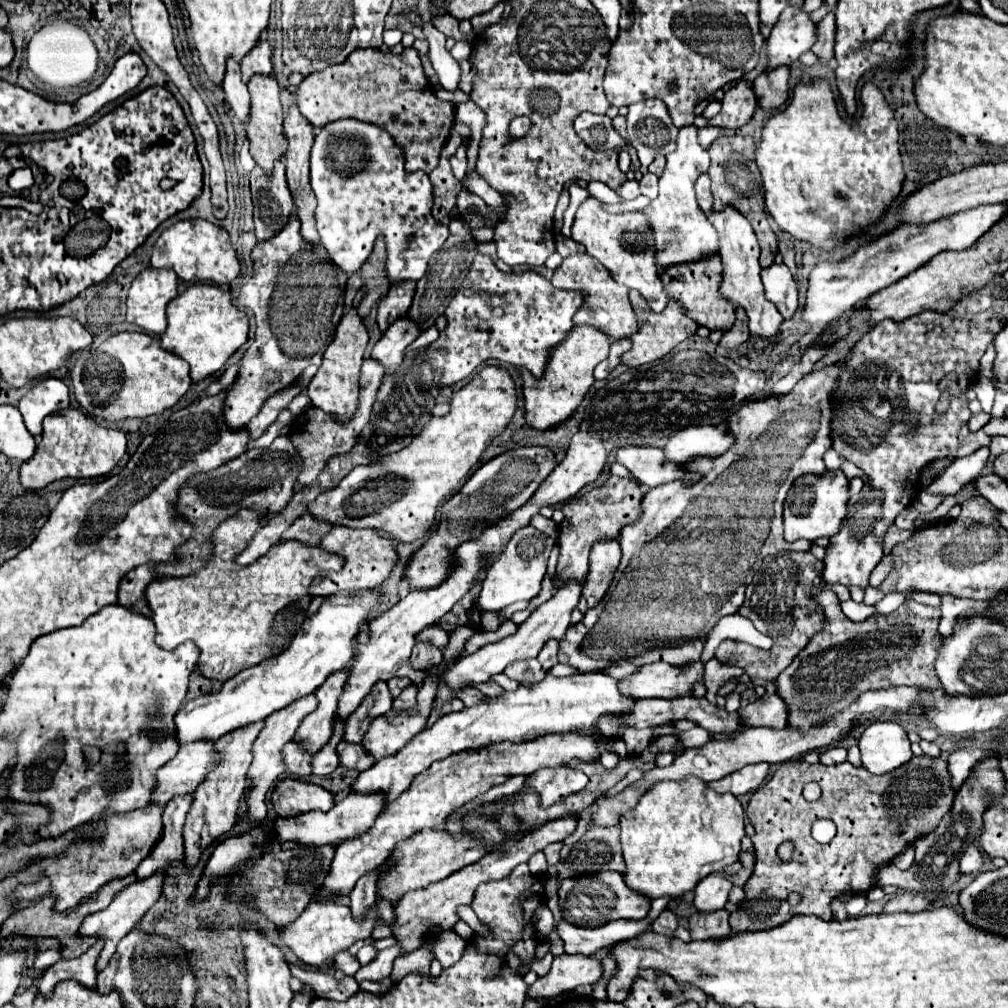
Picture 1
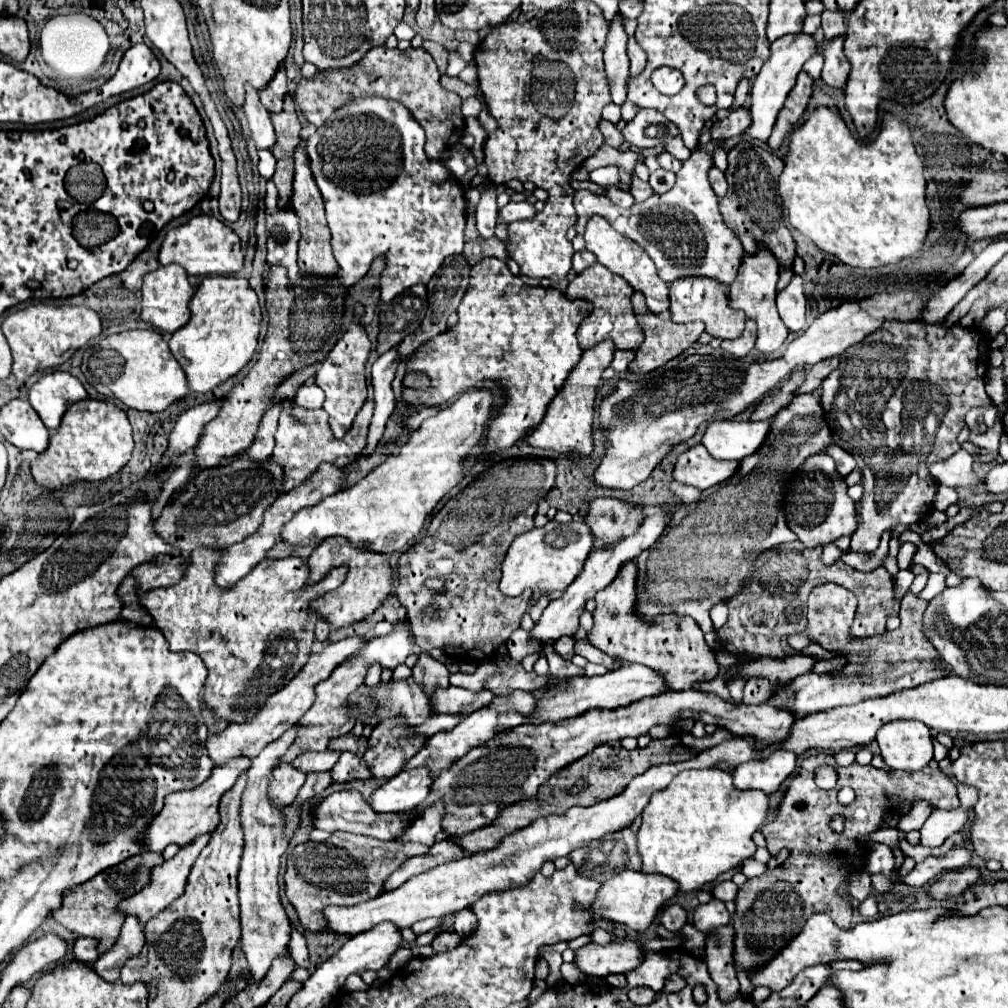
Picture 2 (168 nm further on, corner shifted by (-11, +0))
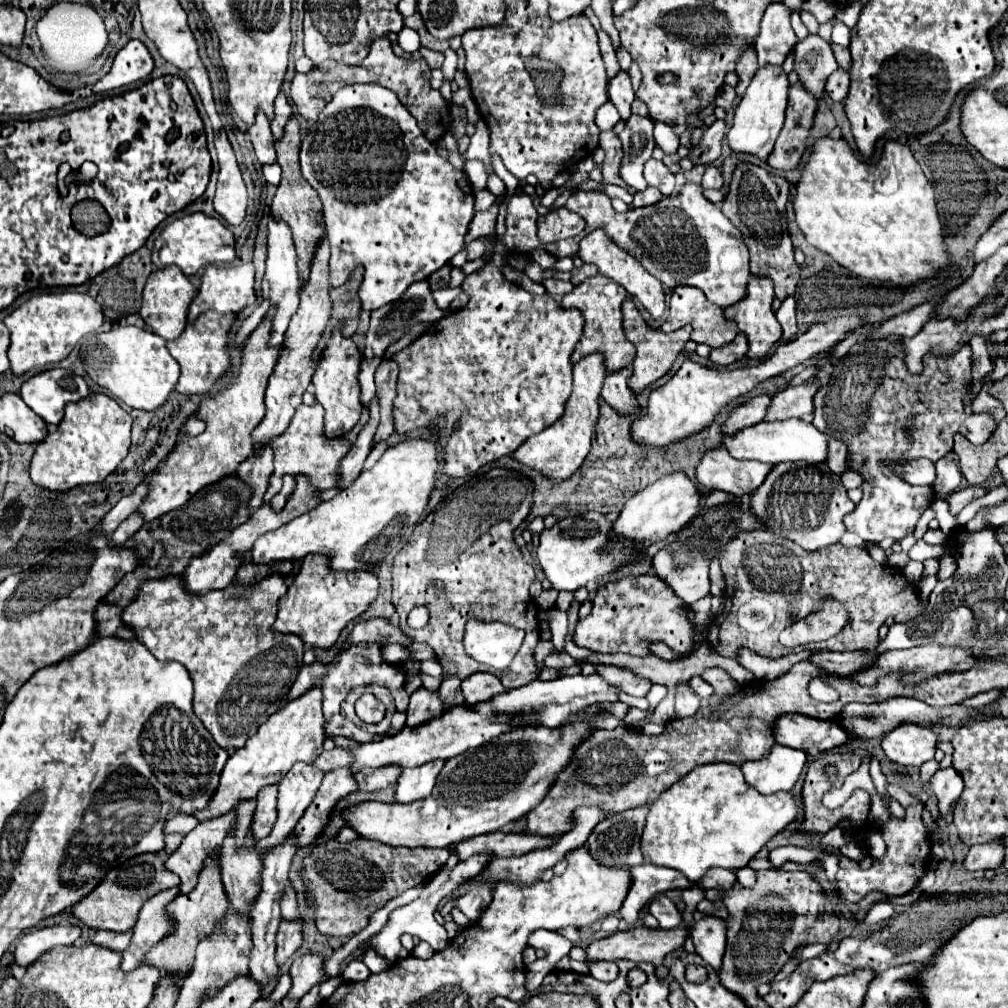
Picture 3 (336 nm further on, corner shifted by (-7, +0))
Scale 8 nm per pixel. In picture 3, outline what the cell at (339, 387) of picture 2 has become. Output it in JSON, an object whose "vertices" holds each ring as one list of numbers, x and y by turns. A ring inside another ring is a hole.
{"vertices":[[340,339,326,345,322,351,322,359,316,365,316,373,312,377,312,385,316,387,316,399,326,409,326,437,342,437,346,435,360,419,362,403,360,403,360,385,358,385,358,367,360,367,360,351,352,339]]}

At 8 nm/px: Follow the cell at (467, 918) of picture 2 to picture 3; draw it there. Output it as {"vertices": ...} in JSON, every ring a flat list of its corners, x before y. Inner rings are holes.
{"vertices":[[478,883,478,885,472,885,468,893,456,899,454,903,466,917,476,921,482,915,484,907,488,907,490,901,492,901,492,889,486,883]]}

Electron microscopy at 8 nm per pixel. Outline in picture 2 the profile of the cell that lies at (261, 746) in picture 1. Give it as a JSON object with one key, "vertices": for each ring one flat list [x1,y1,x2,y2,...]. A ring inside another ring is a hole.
{"vertices":[[290,727,282,737,268,743,256,759,252,759,252,765,248,769,248,785,244,789,244,799,240,807,242,827,244,827,244,853,238,873,238,889,240,889,240,923,242,923,242,951,248,959,250,973,254,983,260,983,272,961,278,957,288,955,288,943,290,943,290,921,284,913,284,907,280,903,280,887,278,887,278,869,280,869,280,857,288,847,288,839,284,835,286,819,284,809,274,807,268,787,272,783,272,771,280,763,282,755,288,751,288,747,294,743,300,727]]}

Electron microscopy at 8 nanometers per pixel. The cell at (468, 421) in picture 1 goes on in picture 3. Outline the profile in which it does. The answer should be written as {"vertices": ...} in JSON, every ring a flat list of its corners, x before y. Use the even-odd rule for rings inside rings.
{"vertices":[[406,439,396,447,388,447,370,471,362,471,360,477,334,499,322,501,318,507,290,523,264,533,254,543,250,561,302,561,308,553,318,553,326,557,332,571,374,573,386,561,392,547,400,543,400,529,418,525,434,487,436,471,438,461,434,443]]}

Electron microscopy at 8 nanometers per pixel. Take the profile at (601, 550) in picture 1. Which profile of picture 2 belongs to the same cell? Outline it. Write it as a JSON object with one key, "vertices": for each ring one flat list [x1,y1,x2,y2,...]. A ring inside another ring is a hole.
{"vertices":[[628,561,614,583,596,593,596,611,594,611,594,627,588,635,588,641,600,651,618,657,622,661,642,663,664,671,668,675,670,689,682,691,692,689,694,683,712,681,718,673,716,655,704,641,702,629,696,625,692,617,678,615,660,615,652,623,646,623,632,615,634,607,634,583,636,583,636,565]]}

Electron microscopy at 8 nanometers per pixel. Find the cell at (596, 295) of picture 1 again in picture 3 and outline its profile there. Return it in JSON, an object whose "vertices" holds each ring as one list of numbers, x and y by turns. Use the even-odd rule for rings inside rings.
{"vertices":[[602,275,588,277,584,283,576,285,572,293,562,297,562,307,564,309,578,309,586,321,584,335,572,353,572,363,578,363,580,359,584,359,586,355,592,355,592,353,600,353,604,357,606,373,620,371,632,363,636,349,632,347,632,343,628,343,628,339,624,339,622,311,620,311,620,305,624,299,626,299,624,289,618,283,614,283,612,279,602,277]]}

